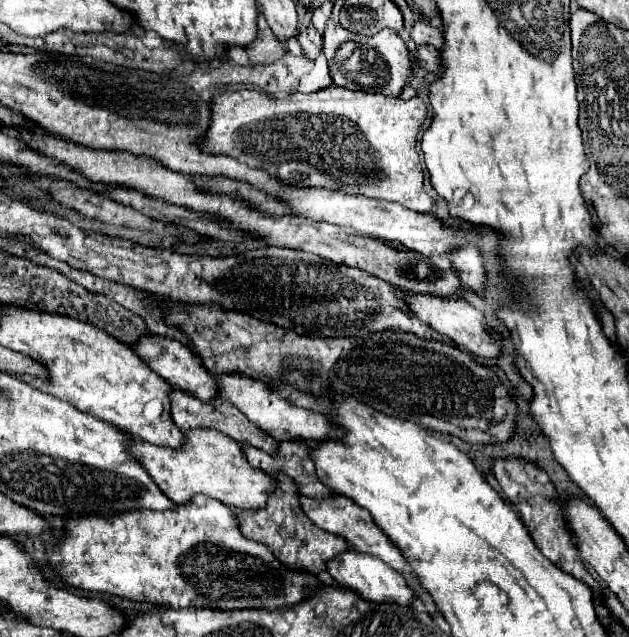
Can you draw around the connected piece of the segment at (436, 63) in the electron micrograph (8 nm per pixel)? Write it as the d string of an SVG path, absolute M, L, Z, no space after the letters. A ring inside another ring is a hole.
M419 46L417 62L431 74L435 74L435 76L441 74L441 52L435 50L433 46Z

